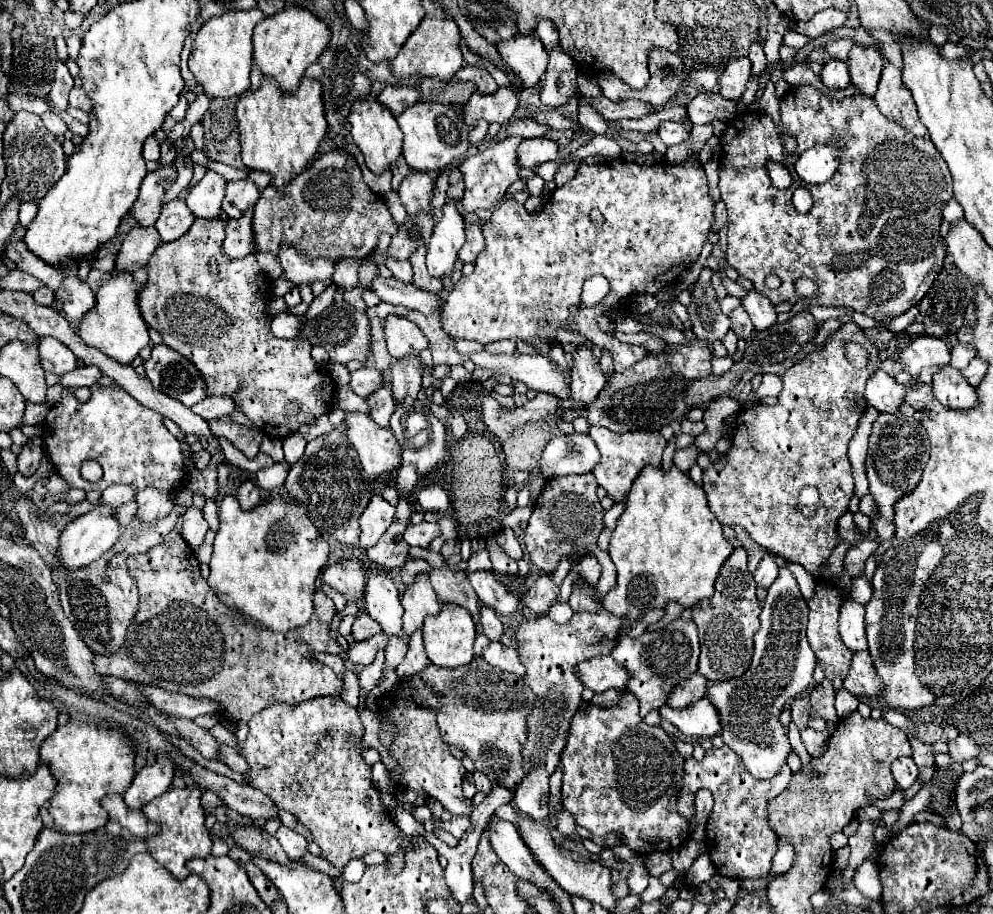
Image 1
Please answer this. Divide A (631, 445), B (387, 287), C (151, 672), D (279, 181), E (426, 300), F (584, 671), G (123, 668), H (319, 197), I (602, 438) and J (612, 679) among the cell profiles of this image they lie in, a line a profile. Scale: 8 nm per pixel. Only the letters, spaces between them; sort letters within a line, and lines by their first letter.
A I
B E
C G
D
F J
H

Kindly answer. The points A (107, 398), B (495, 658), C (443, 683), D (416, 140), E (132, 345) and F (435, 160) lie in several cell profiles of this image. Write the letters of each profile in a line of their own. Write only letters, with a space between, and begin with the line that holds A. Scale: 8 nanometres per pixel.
A
B
C
D F
E

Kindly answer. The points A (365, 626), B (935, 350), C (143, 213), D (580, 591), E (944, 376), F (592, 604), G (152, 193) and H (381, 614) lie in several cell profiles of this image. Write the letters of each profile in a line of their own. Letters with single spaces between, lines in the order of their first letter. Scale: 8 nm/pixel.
A
B
C G
D F
E
H

